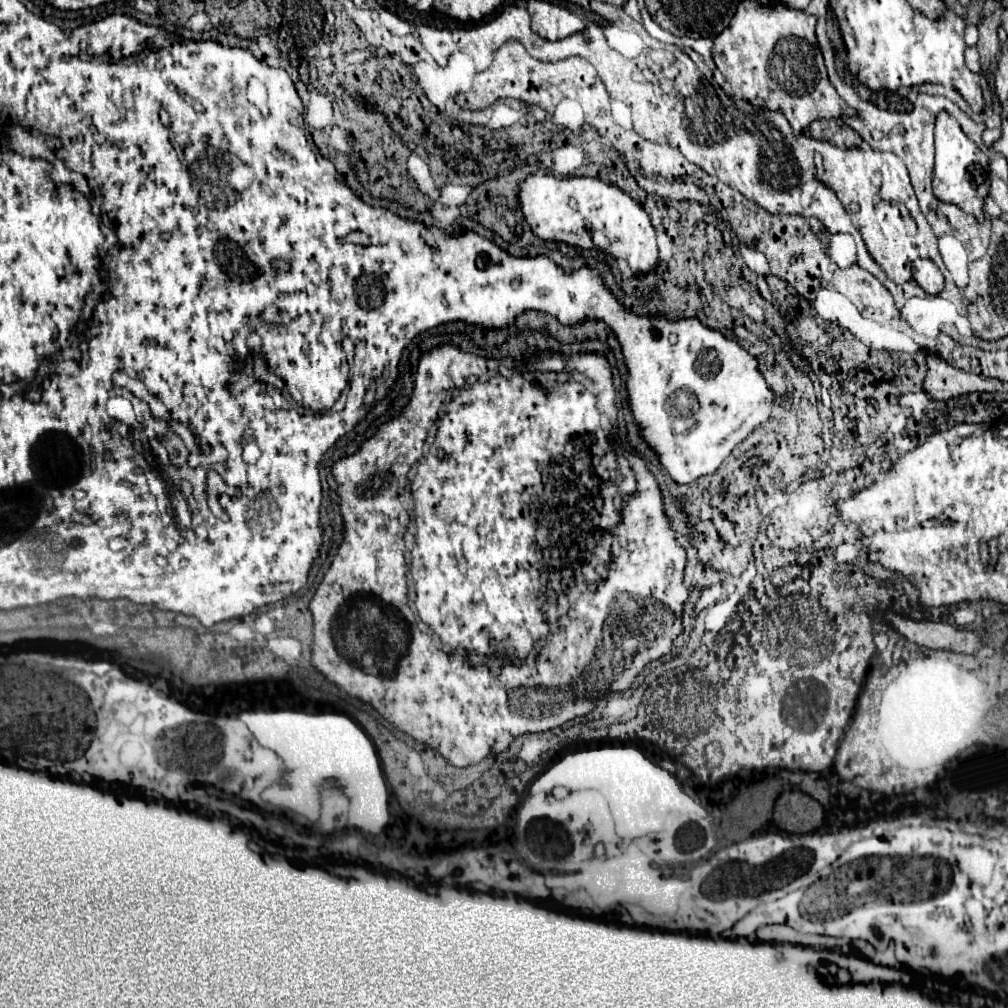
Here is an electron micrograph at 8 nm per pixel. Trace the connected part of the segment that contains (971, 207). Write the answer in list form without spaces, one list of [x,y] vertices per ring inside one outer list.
[[[939,112],[935,120],[935,168],[933,168],[933,194],[941,202],[959,206],[963,212],[983,222],[983,202],[989,194],[989,162],[985,152],[969,140],[957,120],[947,112]]]

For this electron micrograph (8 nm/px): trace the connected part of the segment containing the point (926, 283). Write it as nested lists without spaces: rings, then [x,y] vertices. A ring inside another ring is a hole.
[[[917,258],[911,264],[913,280],[927,292],[927,294],[939,294],[943,290],[943,274],[929,258]]]

